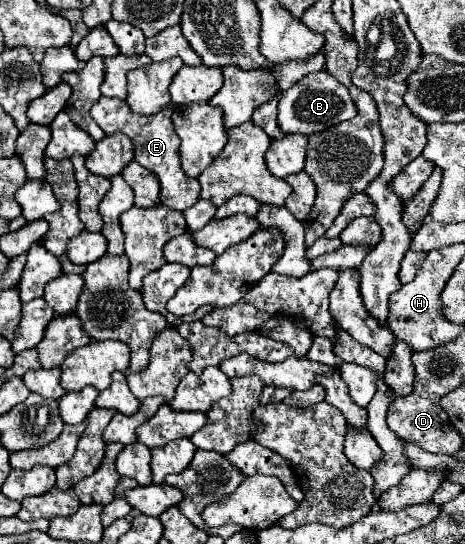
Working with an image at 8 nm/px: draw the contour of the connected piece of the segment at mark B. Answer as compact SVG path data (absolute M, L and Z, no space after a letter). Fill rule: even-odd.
M326 70L304 76L290 90L282 92L278 102L278 124L286 134L316 134L330 126L336 126L344 120L356 116L356 106L348 94L348 88L334 80Z

